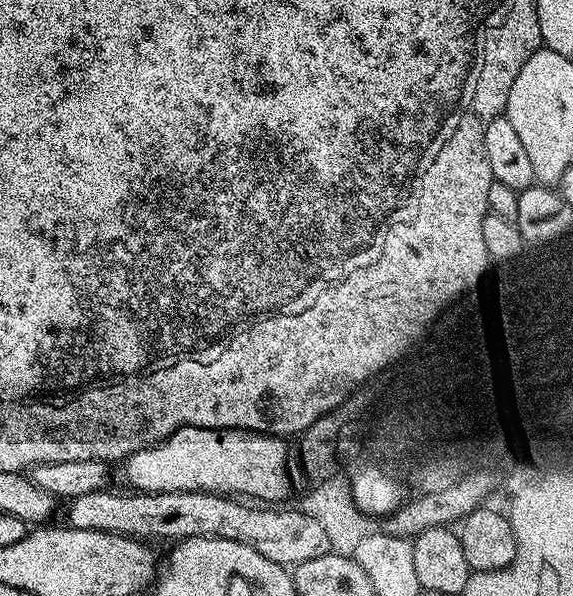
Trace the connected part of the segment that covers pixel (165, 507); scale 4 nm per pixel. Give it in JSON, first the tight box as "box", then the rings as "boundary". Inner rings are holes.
{"box":[66,488,332,568],"boundary":[[[104,488],[97,492],[89,492],[85,496],[70,499],[67,510],[66,525],[72,530],[96,530],[106,534],[123,534],[126,538],[152,540],[151,538],[171,538],[182,540],[184,538],[224,538],[237,540],[237,544],[246,544],[253,547],[265,560],[273,560],[277,564],[288,568],[299,566],[305,560],[317,560],[317,556],[332,553],[332,546],[328,533],[319,521],[313,520],[296,508],[259,508],[263,510],[250,510],[248,503],[236,500],[231,496],[222,494],[206,494],[203,490],[190,490],[189,492],[161,492],[160,494],[144,494],[142,492],[126,492],[127,494],[114,494],[111,488]]]}

